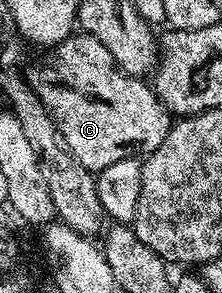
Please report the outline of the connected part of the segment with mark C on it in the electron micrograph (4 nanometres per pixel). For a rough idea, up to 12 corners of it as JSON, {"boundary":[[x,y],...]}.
{"boundary":[[74,32],[27,75],[99,172],[170,133],[155,91]]}

